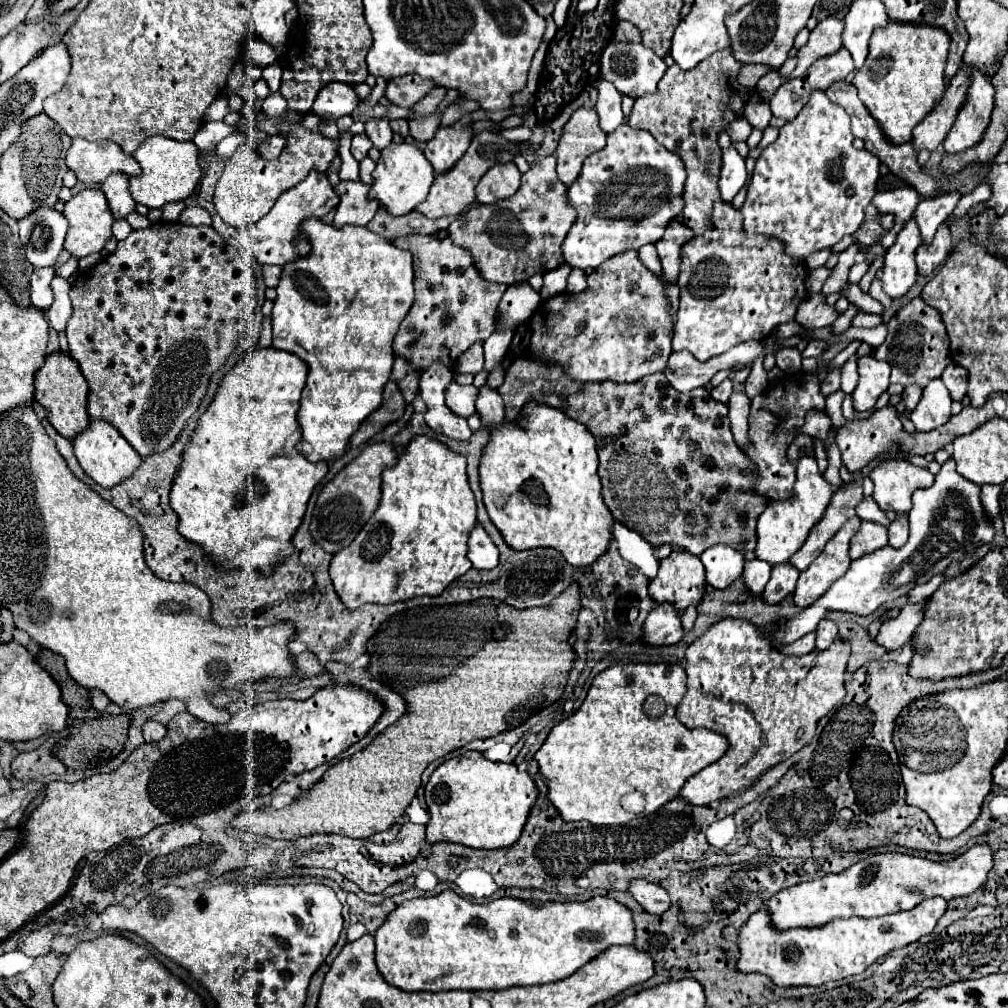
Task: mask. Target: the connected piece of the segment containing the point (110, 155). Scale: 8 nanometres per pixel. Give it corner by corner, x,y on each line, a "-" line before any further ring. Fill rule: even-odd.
75,137
67,151
67,167
75,171
77,179
83,183
103,183
103,179
113,171
125,175
141,173
139,163
131,155
125,155
117,143
87,141
81,137

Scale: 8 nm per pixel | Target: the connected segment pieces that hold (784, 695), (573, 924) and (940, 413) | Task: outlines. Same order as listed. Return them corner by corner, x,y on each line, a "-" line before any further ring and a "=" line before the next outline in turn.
721,619
711,625
707,633
687,647
687,693
677,707
677,717
687,723
687,727
707,727
723,733
729,739
731,749
721,757
721,761
711,763
711,767
705,767
687,779
679,797
691,805
709,805
715,799
729,797
731,793
751,787
763,771
807,745
815,733
817,721
845,697
845,667
849,653
851,643
847,639
835,639
827,651
815,649
803,657
787,657
779,653
765,631
753,623
=
447,889
435,897
417,897
411,901
401,903
391,915
389,919
373,933
375,937
375,961
379,967
379,973
383,975
383,979
403,991
453,991
453,989
465,989
465,991
483,991
483,989
509,989
509,987
521,987
521,985
545,985
545,983
553,983
559,979
565,979
569,975
573,975
581,965
585,965
589,959
593,959
595,955
599,955
603,949
611,947
611,945
631,945
633,937
635,937
635,925
631,919
631,911
627,911
625,905
617,903
611,897
593,897
589,901
573,901
573,903
557,903
557,901
547,901
547,903
533,903
533,901
523,901
523,899
515,899
515,897
501,897
501,899
493,899
491,903
485,905
477,905
467,901
465,897
457,895
453,889
=
933,379
911,413
911,421
917,431
933,431
951,417
951,395
941,379

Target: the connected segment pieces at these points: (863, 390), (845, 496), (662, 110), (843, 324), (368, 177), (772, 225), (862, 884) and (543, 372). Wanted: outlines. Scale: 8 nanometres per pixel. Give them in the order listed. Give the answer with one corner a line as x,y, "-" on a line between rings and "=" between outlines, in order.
873,355
859,357
859,381
853,391
853,407
857,411
871,411
875,401
889,387
889,363
875,359
=
843,483
831,497
831,503
821,521
811,529
807,543
789,559
799,571
805,571
813,559
823,551
825,543
839,531
839,527
855,515
857,503
863,499
863,487
859,483
=
731,49
727,51
719,51
707,59
703,59
697,67
693,67
691,71
683,71
677,63
673,63
667,73
663,75
661,83
659,83
659,91
655,95
645,95
643,99
635,99
633,111
627,117
627,125
633,129
645,129
649,131
663,147
667,147
669,151
679,153
679,157
683,159
685,171
687,171
687,181
685,181
685,191
683,191
683,201
685,207
681,211
683,215
683,223
687,227
691,227
695,231
695,235
701,235
703,231
707,231
711,227
709,221
709,213
715,201
719,201
719,173
721,173
721,147
719,147
719,133
727,129
727,125
739,117
745,117
745,105
749,101
749,95
755,95
757,89
749,89
737,83
737,75
741,71
743,63
739,63
733,55
=
849,305
849,309
845,311
845,313
841,313
839,315
839,319
833,323
833,333
843,333
849,325
851,325
851,321
853,321
853,317
859,313
859,309
857,309
857,305
=
371,157
359,161
359,179
363,183
373,183
373,169
375,169
375,161
=
813,91
799,115
779,129
779,137
757,159
749,193
741,207
743,229
747,233
773,235
785,243
785,251
799,259
825,247
833,247
843,235
853,235
863,223
863,209
875,195
875,181
879,177
879,159
866,149
853,147
849,131
849,115
837,103
827,99
825,91
=
975,845
951,861
929,861
897,851
873,853
841,873
829,873
815,881
797,883
781,889
769,899
771,921
779,929
819,927
833,917
879,917
905,909
913,909
929,897
963,897
977,891
993,867
993,851
989,845
=
521,357
509,365
505,381
497,391
507,407
507,419
515,419
523,403
535,399
537,403
547,403
561,409
571,419
581,421
597,441
599,477
603,483
605,505
613,513
615,521
637,531
649,543
671,543
693,555
701,555
717,543
729,545
741,553
755,549
755,523
765,511
769,499
751,491
759,473
733,441
727,405
711,399
711,393
705,387
679,393
671,387
671,383
667,383
663,373
643,377
635,383
579,383
569,379
559,365
543,365
531,357

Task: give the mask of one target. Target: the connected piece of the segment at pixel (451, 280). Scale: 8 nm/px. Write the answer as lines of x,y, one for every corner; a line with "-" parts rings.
405,235
395,239
395,247
409,249
413,253
413,269
415,269
415,303
407,317
403,319
399,333
395,337
395,353
403,355
415,369
423,371
431,361
441,361
447,367
453,367
455,359
467,351
475,341
485,341
495,331
495,311
501,295
507,285
485,281
477,269
473,267
473,259
469,251
455,247
449,237
437,239
435,235

